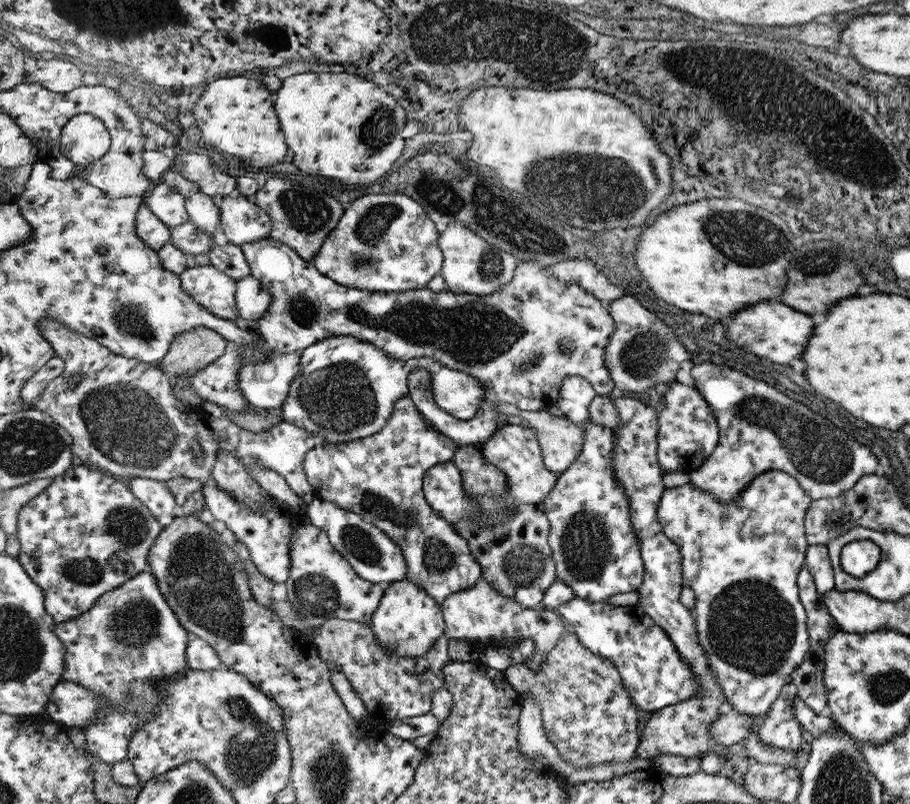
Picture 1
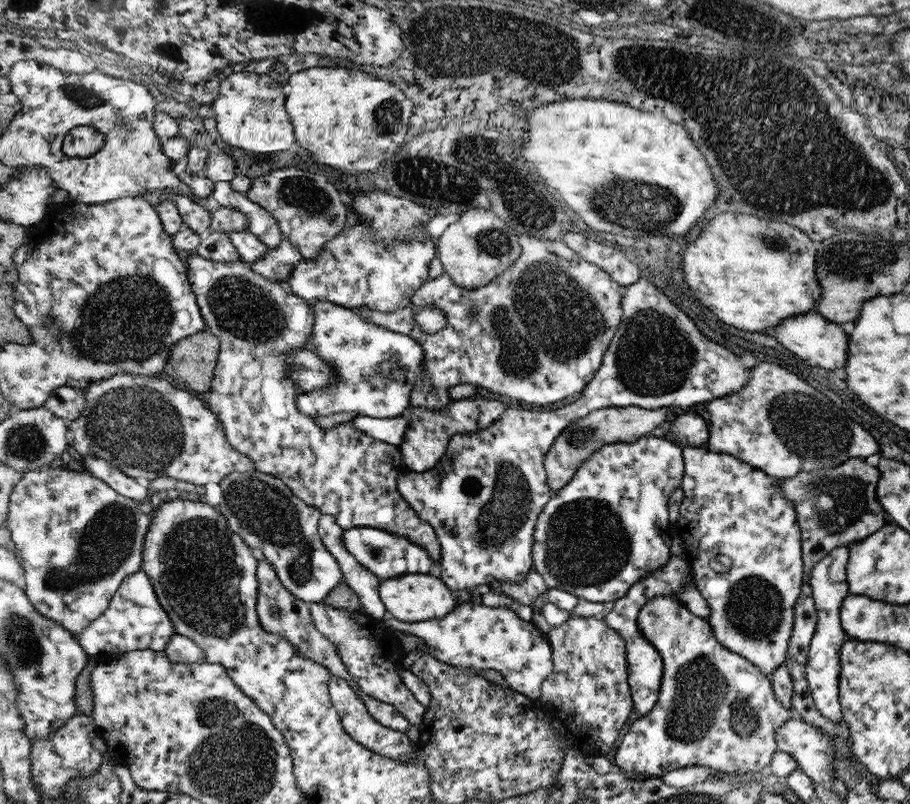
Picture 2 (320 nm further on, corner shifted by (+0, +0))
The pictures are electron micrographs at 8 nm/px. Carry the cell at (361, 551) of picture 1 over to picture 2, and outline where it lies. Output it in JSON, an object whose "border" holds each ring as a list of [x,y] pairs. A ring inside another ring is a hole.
{"border":[[[355,527],[343,531],[342,543],[359,564],[369,572],[375,573],[380,579],[415,573],[430,574],[434,570],[434,560],[428,551],[391,531],[379,530],[377,527]]]}

